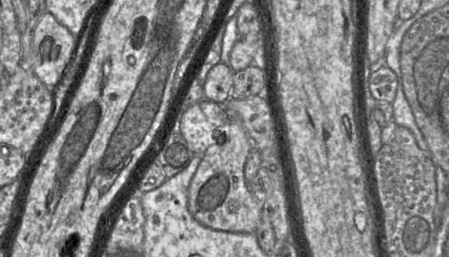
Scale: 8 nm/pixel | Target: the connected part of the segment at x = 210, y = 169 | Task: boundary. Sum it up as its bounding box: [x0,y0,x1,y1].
[188,119,262,233]

